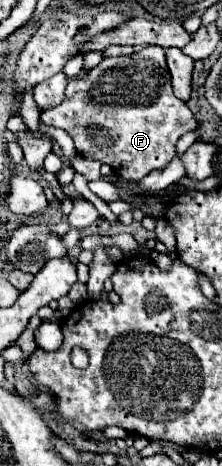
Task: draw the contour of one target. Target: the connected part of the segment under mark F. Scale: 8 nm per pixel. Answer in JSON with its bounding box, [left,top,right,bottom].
[40,46,198,184]

